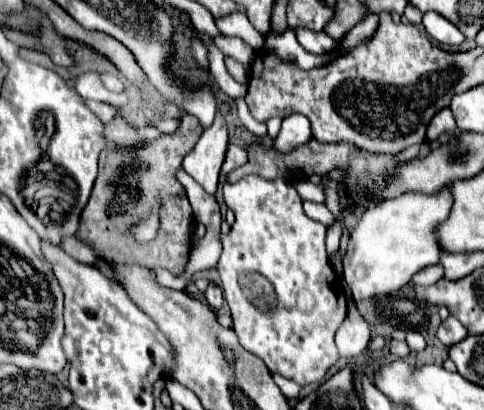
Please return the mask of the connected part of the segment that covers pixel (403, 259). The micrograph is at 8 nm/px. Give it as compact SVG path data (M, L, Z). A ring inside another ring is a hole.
M447 189L435 195L409 191L367 209L357 227L349 229L349 245L343 257L343 279L353 299L361 301L377 295L391 295L407 285L417 271L439 263L441 247L437 247L433 231L441 219L447 219L449 209L451 195Z

